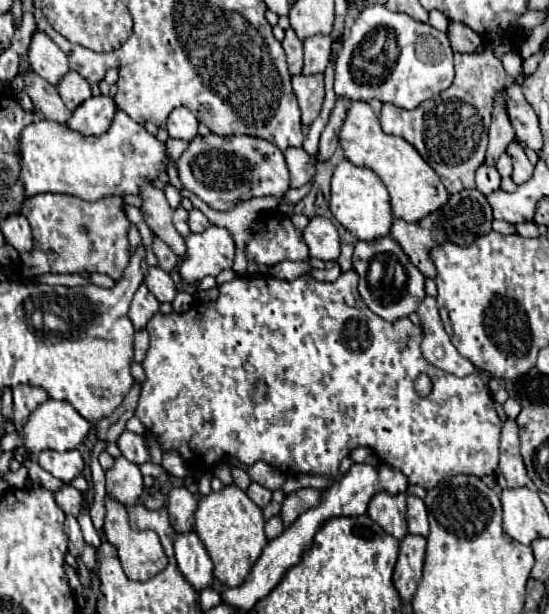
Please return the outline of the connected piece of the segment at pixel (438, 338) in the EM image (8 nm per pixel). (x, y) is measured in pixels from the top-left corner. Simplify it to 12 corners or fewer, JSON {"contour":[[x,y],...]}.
{"contour":[[426,296],[416,310],[422,354],[454,376],[482,374],[452,346],[436,298]]}

